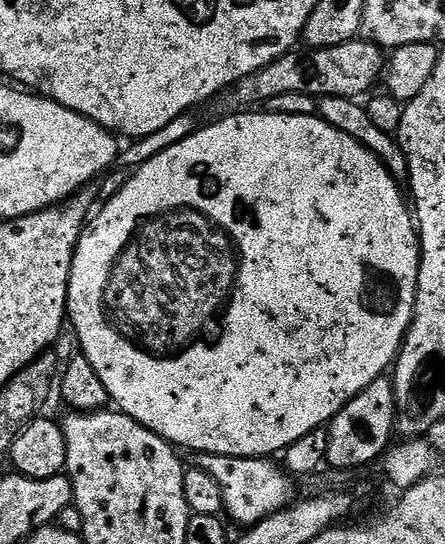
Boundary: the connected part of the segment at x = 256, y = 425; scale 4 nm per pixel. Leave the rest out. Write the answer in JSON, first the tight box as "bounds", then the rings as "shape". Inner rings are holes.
{"bounds":[65,113,421,459],"shape":[[[229,113],[229,114],[226,114],[226,115],[225,115],[225,116],[224,116],[224,117],[225,117],[225,118],[226,118],[226,119],[221,119],[221,120],[219,120],[219,121],[218,121],[218,123],[213,123],[213,124],[211,124],[211,125],[210,125],[210,127],[205,127],[205,125],[201,125],[201,126],[198,126],[198,129],[197,129],[197,132],[196,132],[196,133],[194,133],[194,134],[193,134],[193,135],[192,135],[192,136],[191,136],[191,137],[187,137],[187,138],[186,138],[186,139],[184,139],[184,140],[183,140],[183,141],[179,141],[179,145],[171,145],[171,149],[163,149],[163,153],[159,153],[159,154],[158,154],[158,155],[156,155],[156,156],[155,156],[155,157],[151,157],[151,161],[147,161],[147,162],[146,162],[146,163],[145,163],[145,164],[143,164],[143,165],[142,165],[142,166],[141,166],[141,167],[138,167],[138,168],[136,168],[136,170],[134,170],[134,171],[133,171],[133,172],[132,172],[132,174],[130,174],[130,175],[129,175],[129,176],[128,176],[128,178],[126,178],[126,181],[125,181],[125,184],[124,184],[124,185],[123,185],[123,189],[119,189],[119,193],[115,193],[115,197],[111,197],[111,198],[110,198],[110,199],[108,199],[108,200],[107,200],[107,202],[106,202],[106,203],[105,203],[105,204],[104,204],[104,206],[102,206],[102,207],[105,207],[105,208],[103,208],[103,209],[102,209],[102,211],[101,211],[101,212],[99,212],[99,211],[100,211],[100,210],[98,210],[98,211],[97,211],[97,212],[96,212],[96,214],[94,214],[94,215],[93,215],[93,216],[92,216],[92,218],[90,218],[90,219],[89,219],[89,220],[88,220],[88,222],[86,222],[86,224],[85,224],[85,228],[83,228],[83,230],[81,230],[81,236],[80,236],[80,237],[79,237],[79,241],[78,241],[78,242],[77,242],[77,247],[76,247],[76,249],[74,249],[74,250],[73,250],[73,260],[72,260],[72,261],[71,261],[71,273],[70,273],[70,274],[69,274],[69,284],[68,284],[68,285],[67,285],[67,309],[66,309],[66,310],[65,310],[65,314],[66,314],[66,316],[67,316],[67,323],[68,323],[68,326],[69,326],[69,327],[70,327],[70,328],[71,328],[71,330],[72,330],[72,333],[73,333],[73,335],[74,335],[74,337],[75,337],[75,338],[77,338],[77,347],[78,347],[78,348],[79,348],[79,351],[80,351],[80,354],[82,354],[82,355],[85,355],[85,356],[86,356],[86,357],[87,357],[87,361],[91,361],[91,369],[95,369],[95,377],[99,377],[99,381],[103,381],[103,389],[107,389],[107,393],[108,393],[108,394],[109,394],[109,397],[110,397],[110,400],[111,400],[111,403],[112,403],[112,406],[113,406],[113,407],[114,407],[114,408],[116,408],[116,410],[119,410],[119,411],[121,411],[121,412],[122,412],[122,413],[123,413],[123,414],[124,414],[124,415],[126,415],[126,416],[127,416],[127,417],[131,417],[131,418],[132,418],[132,419],[134,419],[134,420],[135,420],[135,421],[139,421],[139,425],[143,425],[143,426],[144,426],[144,427],[146,427],[146,428],[147,428],[147,429],[151,429],[151,430],[152,430],[152,431],[153,431],[153,432],[155,432],[155,434],[157,434],[157,436],[159,436],[159,437],[160,437],[160,439],[165,439],[165,440],[166,440],[166,441],[167,441],[167,442],[169,442],[169,443],[172,443],[172,444],[173,444],[173,446],[174,446],[174,448],[177,448],[177,449],[182,449],[182,448],[181,448],[181,447],[186,447],[186,449],[187,449],[187,450],[189,450],[189,451],[193,451],[193,452],[192,452],[192,453],[200,453],[200,454],[202,454],[202,455],[238,455],[238,456],[239,456],[239,457],[251,457],[251,458],[252,458],[252,459],[256,459],[256,458],[258,458],[258,457],[273,457],[273,454],[275,454],[275,453],[276,453],[276,451],[277,451],[277,454],[278,454],[278,453],[281,453],[281,452],[284,452],[284,450],[285,450],[285,448],[287,448],[287,447],[289,447],[289,446],[290,446],[290,445],[292,445],[292,443],[294,443],[294,442],[295,442],[295,441],[299,441],[299,437],[307,437],[307,433],[311,433],[311,432],[312,432],[312,431],[319,431],[319,430],[322,430],[322,428],[324,428],[324,427],[325,427],[325,426],[326,426],[326,425],[328,425],[328,424],[330,424],[330,423],[332,423],[332,422],[333,422],[333,418],[335,418],[335,417],[336,417],[336,416],[337,416],[337,414],[338,414],[338,413],[339,413],[339,412],[340,412],[340,411],[342,411],[342,410],[343,410],[343,408],[344,408],[344,407],[345,407],[345,406],[346,406],[346,405],[347,405],[347,401],[348,401],[348,400],[349,400],[349,399],[353,399],[353,398],[355,398],[355,396],[356,396],[356,395],[358,395],[358,394],[359,394],[359,393],[363,393],[363,389],[367,389],[367,385],[371,385],[371,384],[372,384],[372,383],[374,383],[374,382],[375,382],[375,380],[376,380],[376,379],[380,379],[380,378],[382,378],[382,376],[384,376],[384,375],[385,375],[385,374],[386,374],[386,372],[388,372],[388,371],[389,371],[389,370],[390,370],[390,368],[392,368],[392,367],[393,367],[393,366],[394,366],[394,364],[396,364],[396,362],[397,362],[397,354],[399,354],[399,353],[400,353],[400,351],[401,351],[401,344],[402,344],[402,343],[404,343],[404,342],[405,342],[405,335],[406,335],[406,334],[407,334],[407,333],[408,333],[408,332],[409,332],[409,326],[410,326],[410,325],[411,325],[411,321],[412,321],[412,320],[413,320],[413,310],[414,310],[414,309],[415,309],[415,297],[416,297],[416,296],[417,296],[417,282],[418,282],[418,281],[419,281],[419,269],[420,269],[420,268],[421,268],[421,241],[420,241],[420,238],[419,238],[419,236],[418,236],[418,234],[417,234],[417,224],[416,224],[416,222],[415,222],[415,215],[414,215],[414,212],[413,212],[413,211],[412,211],[412,210],[411,210],[411,207],[410,207],[410,204],[409,204],[409,203],[408,203],[408,202],[407,202],[407,199],[406,199],[406,196],[405,196],[405,199],[404,199],[404,197],[403,197],[403,196],[401,196],[401,191],[400,191],[400,189],[399,189],[399,188],[397,188],[397,187],[400,187],[400,186],[399,186],[399,183],[398,183],[398,180],[396,180],[396,179],[394,179],[394,178],[393,178],[393,174],[391,174],[391,172],[389,172],[389,170],[388,170],[388,169],[386,169],[386,168],[385,168],[385,164],[384,164],[384,163],[382,163],[382,161],[381,161],[381,158],[380,158],[380,157],[378,157],[378,156],[377,156],[377,155],[376,155],[376,154],[375,154],[375,153],[371,153],[371,152],[370,152],[370,151],[369,151],[369,150],[368,150],[368,149],[367,149],[367,148],[366,148],[366,147],[364,147],[364,146],[363,146],[363,145],[359,145],[359,141],[355,141],[355,137],[347,137],[347,133],[343,133],[343,132],[342,132],[342,131],[340,131],[340,130],[339,130],[339,129],[335,129],[335,128],[334,128],[334,127],[332,127],[332,126],[331,126],[331,125],[327,125],[327,121],[323,121],[323,120],[322,120],[322,119],[320,119],[320,118],[319,118],[319,117],[318,117],[318,116],[317,116],[317,115],[316,115],[316,114],[314,114],[314,115],[309,115],[309,116],[287,116],[287,115],[270,115],[270,114],[266,114],[266,113],[259,113],[259,115],[253,115],[253,114],[257,114],[257,113]],[[213,303],[218,303],[218,305],[219,305],[219,306],[221,306],[221,307],[217,307],[217,308],[215,308],[215,309],[214,309],[214,311],[213,311]],[[105,307],[106,307],[106,309],[107,309],[107,310],[109,310],[109,315],[110,315],[110,317],[111,317],[111,318],[113,318],[113,323],[114,323],[114,325],[115,325],[115,326],[117,326],[117,327],[118,327],[118,329],[119,329],[119,330],[121,330],[121,331],[122,331],[122,333],[123,333],[123,334],[125,334],[125,335],[126,335],[126,336],[125,336],[125,335],[120,335],[120,333],[119,333],[119,332],[117,332],[117,331],[116,331],[116,329],[115,329],[115,328],[113,328],[113,327],[112,327],[112,325],[111,325],[111,324],[109,324],[109,319],[108,319],[108,317],[107,317],[107,316],[105,316]],[[212,311],[213,311],[213,315],[214,315],[214,317],[215,317],[215,318],[217,318],[217,319],[218,319],[218,323],[217,323],[217,327],[218,327],[218,329],[219,329],[219,330],[221,330],[221,335],[212,335],[212,333],[211,333],[211,332],[209,332],[209,330],[211,330],[211,329],[212,329],[212,327],[213,327],[213,319],[212,319],[212,317],[211,317],[211,316],[209,316],[209,314],[211,314],[211,313],[212,313]],[[128,338],[129,338],[129,339],[137,339],[137,343],[138,343],[138,345],[139,345],[139,346],[141,346],[141,347],[146,347],[146,349],[147,349],[147,350],[149,350],[149,351],[150,351],[150,352],[149,352],[149,351],[144,351],[144,349],[143,349],[143,348],[141,348],[141,347],[136,347],[136,345],[135,345],[135,344],[133,344],[133,343],[132,343],[132,341],[131,341],[131,340],[129,340],[129,339],[128,339]]]}

